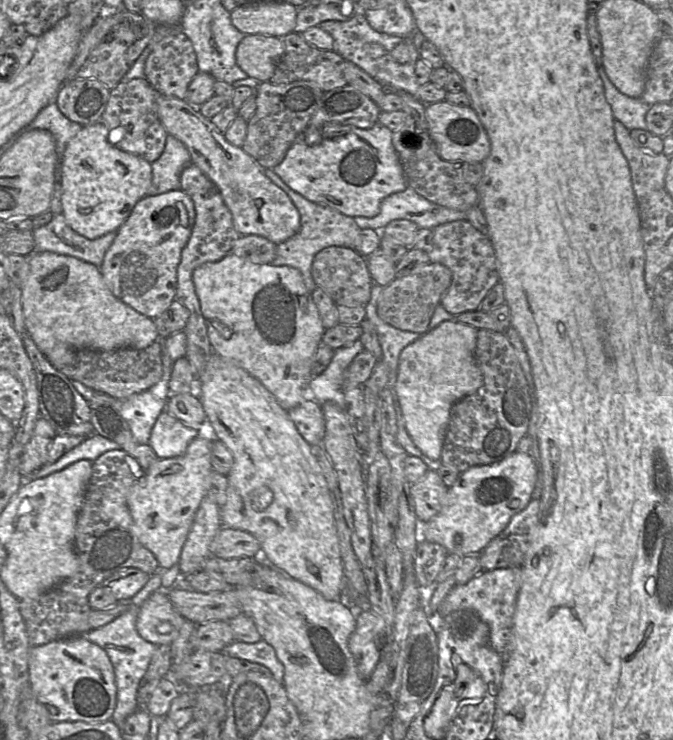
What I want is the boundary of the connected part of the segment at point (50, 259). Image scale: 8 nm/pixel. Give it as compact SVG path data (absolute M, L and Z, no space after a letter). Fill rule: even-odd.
M52 252L29 255L29 274L21 286L25 326L42 354L60 372L73 364L79 350L140 350L160 338L151 318L112 294L100 268L75 257Z

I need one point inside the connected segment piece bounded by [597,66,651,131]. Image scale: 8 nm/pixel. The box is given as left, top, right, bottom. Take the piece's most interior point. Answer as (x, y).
(631, 112)

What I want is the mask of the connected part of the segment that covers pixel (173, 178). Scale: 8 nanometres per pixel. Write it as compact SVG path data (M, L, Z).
M168 135L162 155L151 163L152 183L147 196L181 190L181 173L191 163L192 159L185 144Z

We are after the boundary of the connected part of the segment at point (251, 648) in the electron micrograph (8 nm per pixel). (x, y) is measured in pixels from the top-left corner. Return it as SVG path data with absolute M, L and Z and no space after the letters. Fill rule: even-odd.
M261 639L256 643L233 641L222 651L224 655L244 659L265 666L279 683L283 684L284 666L277 658L274 648Z

